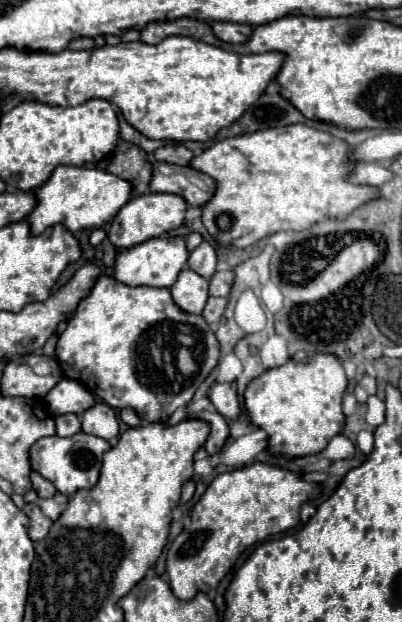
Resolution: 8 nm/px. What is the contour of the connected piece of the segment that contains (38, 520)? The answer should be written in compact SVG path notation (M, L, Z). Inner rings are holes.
M35 503L25 505L25 507L23 507L23 513L25 513L25 515L29 517L29 521L31 521L31 525L29 525L29 537L31 537L33 541L41 541L41 539L49 533L53 521L47 519Z

